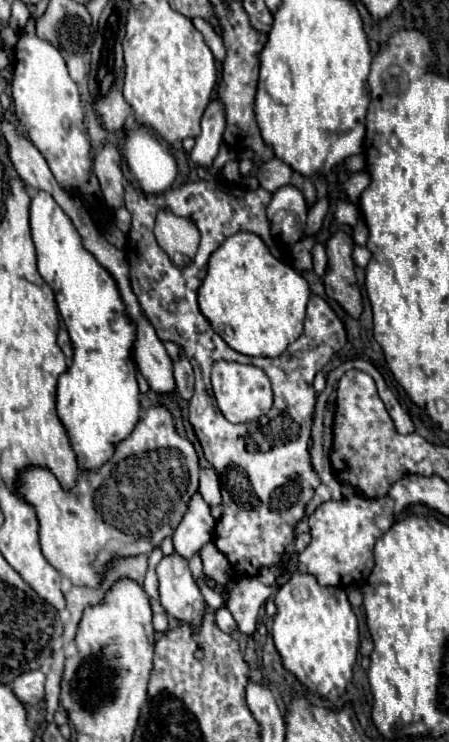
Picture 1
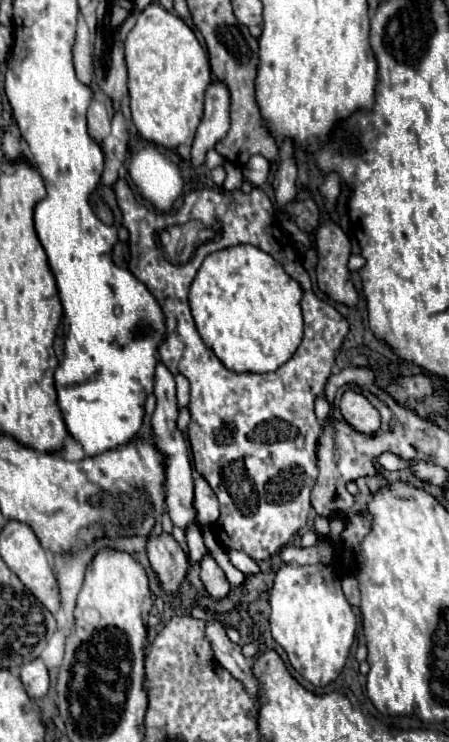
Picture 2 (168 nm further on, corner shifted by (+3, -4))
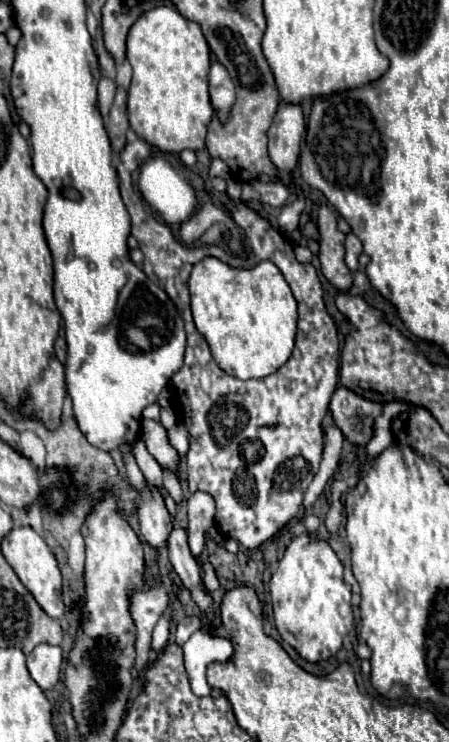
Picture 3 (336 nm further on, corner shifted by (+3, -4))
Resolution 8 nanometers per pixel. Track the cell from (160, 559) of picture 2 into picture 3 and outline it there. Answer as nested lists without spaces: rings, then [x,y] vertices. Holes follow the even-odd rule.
[[[146,488],[142,498],[144,500],[138,506],[140,534],[152,548],[164,548],[170,536],[170,528],[174,528],[172,518],[164,506],[164,498],[156,488]]]

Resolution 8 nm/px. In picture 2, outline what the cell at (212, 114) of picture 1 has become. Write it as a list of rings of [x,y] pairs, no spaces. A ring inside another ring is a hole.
[[[214,80],[206,90],[206,106],[204,118],[198,126],[196,140],[192,144],[192,164],[204,164],[206,150],[214,148],[214,144],[226,136],[230,128],[230,90],[226,84]]]

